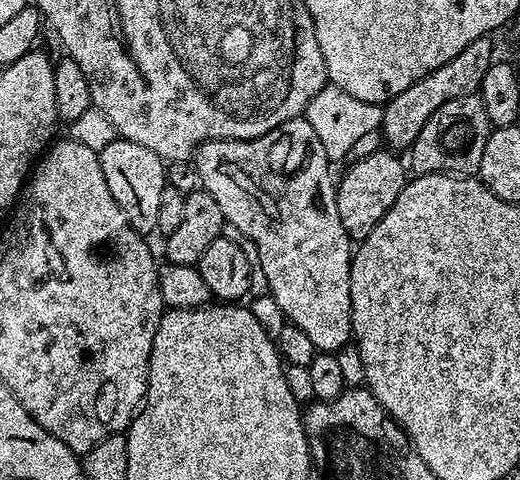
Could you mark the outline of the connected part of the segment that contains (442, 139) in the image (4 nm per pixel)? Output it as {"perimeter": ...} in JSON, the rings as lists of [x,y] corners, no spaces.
{"perimeter":[[[480,93],[455,96],[455,100],[447,100],[447,104],[440,106],[435,116],[423,124],[423,132],[415,136],[408,151],[408,165],[414,175],[446,172],[458,176],[476,175],[479,160],[483,160],[483,148],[489,139],[490,129],[487,108],[483,108]]]}

